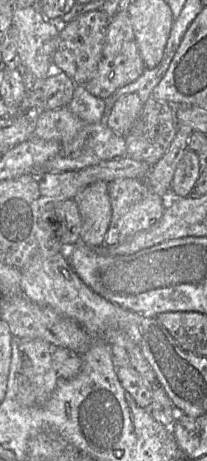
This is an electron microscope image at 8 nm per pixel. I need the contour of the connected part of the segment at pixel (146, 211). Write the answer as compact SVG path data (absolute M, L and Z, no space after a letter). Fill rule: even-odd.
M121 178L108 184L112 216L104 245L121 243L137 232L149 229L163 216L166 209L163 198L154 193L142 179Z

